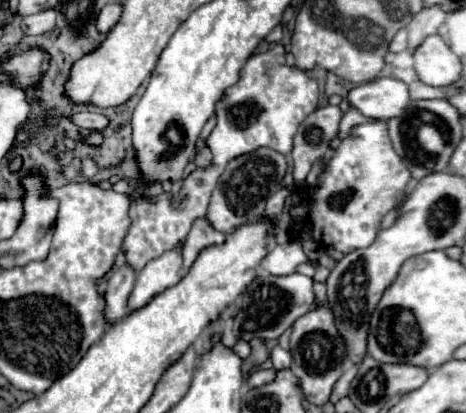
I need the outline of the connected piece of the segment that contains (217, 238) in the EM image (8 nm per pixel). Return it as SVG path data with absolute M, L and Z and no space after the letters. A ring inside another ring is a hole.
M198 218L188 236L186 236L186 242L184 242L184 274L190 270L190 266L194 264L194 260L198 258L198 254L208 248L208 246L214 246L214 244L222 244L226 240L226 236L214 228L210 228L210 224L206 224L204 218Z

